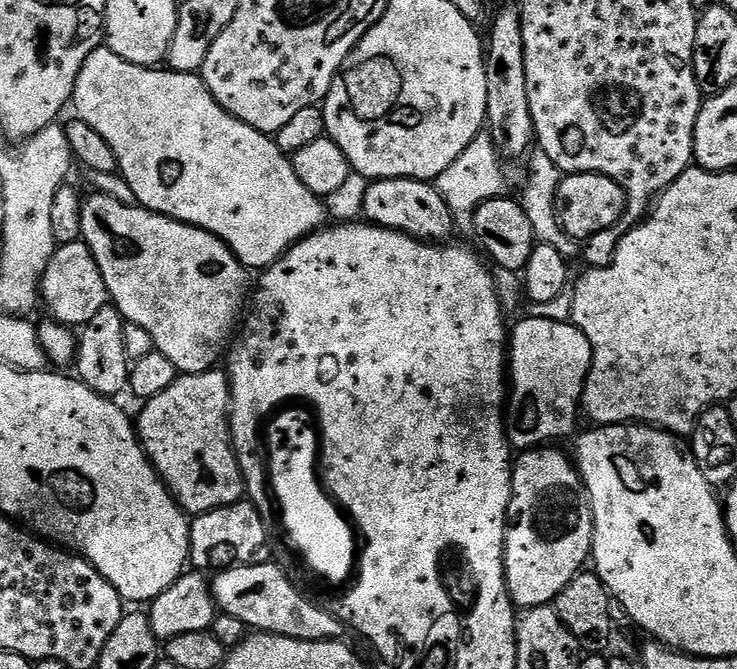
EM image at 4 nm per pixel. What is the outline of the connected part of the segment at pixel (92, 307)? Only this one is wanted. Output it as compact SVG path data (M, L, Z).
M75 240L57 247L40 280L40 299L43 307L48 307L51 319L69 326L86 325L98 310L109 307L106 278L102 278L102 270L98 270L98 262L94 262L87 244Z

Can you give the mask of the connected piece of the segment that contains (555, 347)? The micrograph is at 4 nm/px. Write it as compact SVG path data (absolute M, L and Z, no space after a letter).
M531 314L525 316L525 320L511 325L507 343L506 375L510 391L506 397L506 431L513 449L535 450L555 445L560 442L556 440L564 440L571 434L578 401L583 399L584 382L592 368L593 348L571 321L562 323Z

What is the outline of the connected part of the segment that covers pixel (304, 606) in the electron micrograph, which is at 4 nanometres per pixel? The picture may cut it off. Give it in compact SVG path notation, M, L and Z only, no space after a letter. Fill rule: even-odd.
M249 562L238 564L230 568L217 571L211 577L212 593L216 599L216 607L220 612L230 614L242 622L245 629L255 630L260 634L270 636L285 636L295 640L334 640L339 641L343 632L346 632L345 625L341 624L334 614L330 614L320 607L313 600L309 600L303 591L292 585L292 580L276 564L260 564L261 562Z

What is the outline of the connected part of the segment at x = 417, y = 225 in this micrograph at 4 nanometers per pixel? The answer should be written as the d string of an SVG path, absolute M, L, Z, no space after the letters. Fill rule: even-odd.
M406 178L371 181L364 195L363 219L380 228L389 228L395 232L413 236L416 240L429 242L447 241L454 227L452 215L446 202L442 202L439 188L427 180L407 180Z

